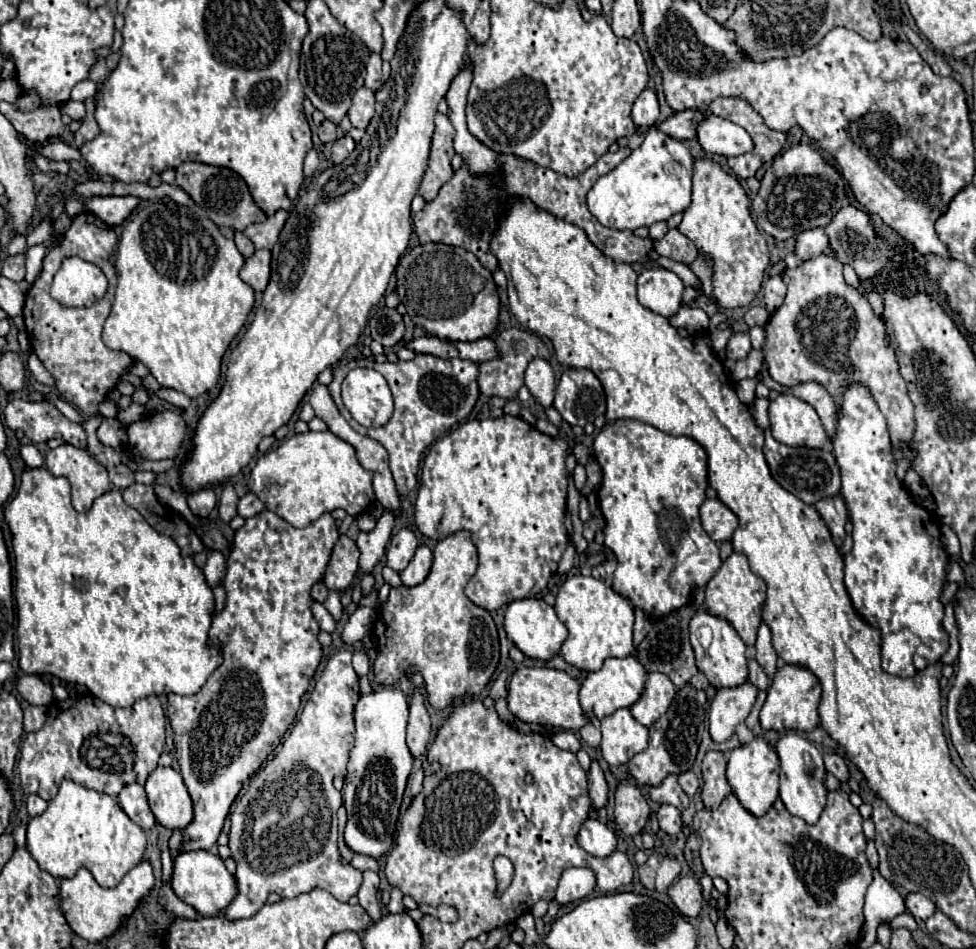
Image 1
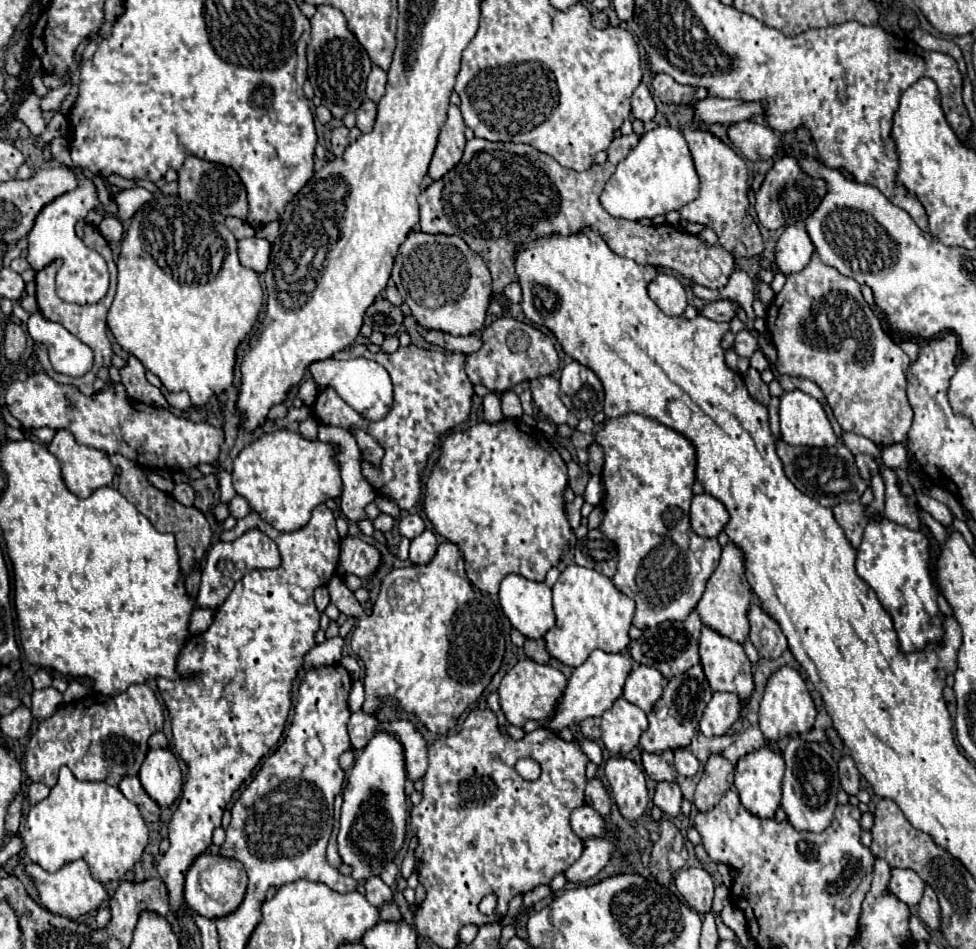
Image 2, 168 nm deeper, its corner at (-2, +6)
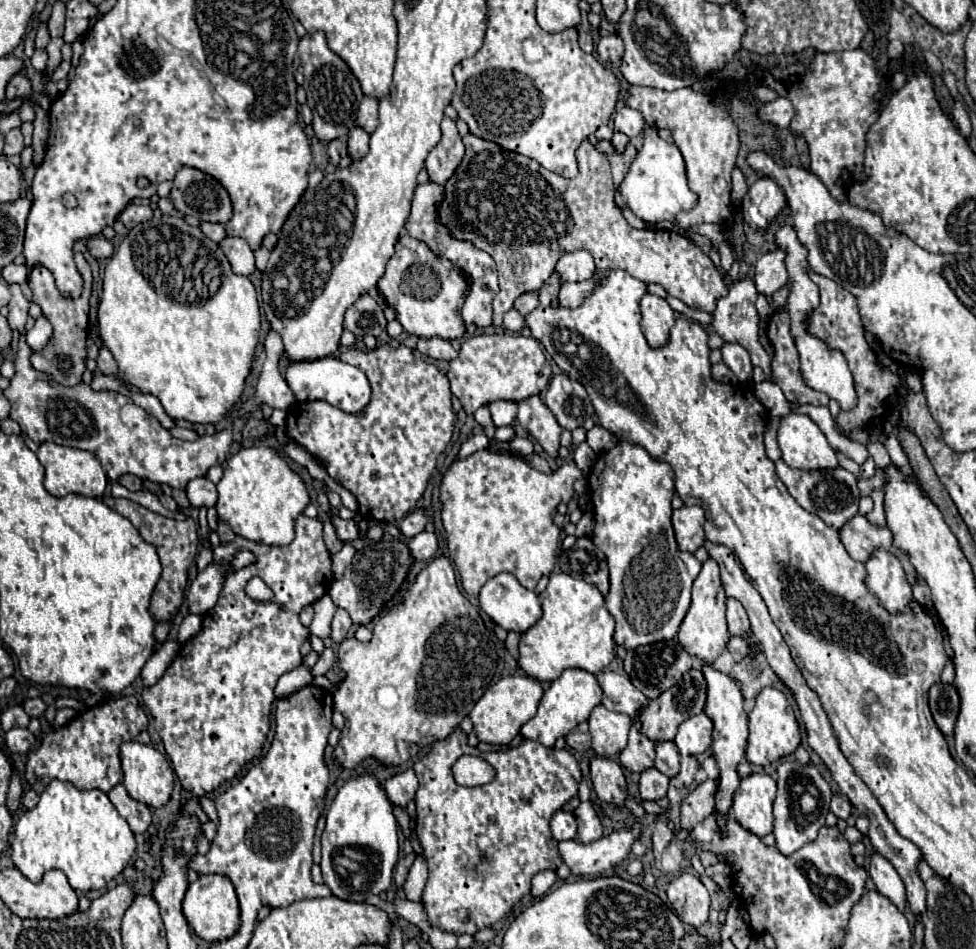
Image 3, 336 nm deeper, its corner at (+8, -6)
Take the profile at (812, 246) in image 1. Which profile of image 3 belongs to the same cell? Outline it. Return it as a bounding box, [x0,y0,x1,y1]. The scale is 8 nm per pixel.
[754,247,788,297]

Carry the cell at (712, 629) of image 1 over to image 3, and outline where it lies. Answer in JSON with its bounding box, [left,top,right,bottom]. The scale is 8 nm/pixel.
[702,663,748,825]

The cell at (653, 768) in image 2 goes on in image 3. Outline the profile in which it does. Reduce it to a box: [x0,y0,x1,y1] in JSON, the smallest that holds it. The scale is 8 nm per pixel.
[620,715,656,773]

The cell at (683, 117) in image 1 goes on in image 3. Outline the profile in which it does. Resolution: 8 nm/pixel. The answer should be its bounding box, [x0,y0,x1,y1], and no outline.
[758,97,794,129]

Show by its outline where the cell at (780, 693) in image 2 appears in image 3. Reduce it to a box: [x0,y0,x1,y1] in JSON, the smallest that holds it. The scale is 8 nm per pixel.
[746,687,800,765]

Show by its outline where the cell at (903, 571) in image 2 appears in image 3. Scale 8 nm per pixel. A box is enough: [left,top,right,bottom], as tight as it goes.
[866,547,914,613]

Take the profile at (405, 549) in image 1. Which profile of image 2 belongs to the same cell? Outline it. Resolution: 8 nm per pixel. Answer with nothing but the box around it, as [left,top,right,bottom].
[398,515,426,539]

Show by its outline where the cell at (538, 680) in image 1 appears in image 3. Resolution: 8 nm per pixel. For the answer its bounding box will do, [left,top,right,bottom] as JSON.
[470,675,544,745]

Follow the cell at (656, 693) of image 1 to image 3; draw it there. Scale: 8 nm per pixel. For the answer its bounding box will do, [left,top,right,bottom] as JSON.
[596,671,648,717]

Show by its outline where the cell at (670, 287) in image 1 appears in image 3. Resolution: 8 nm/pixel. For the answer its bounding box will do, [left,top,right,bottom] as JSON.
[640,293,674,347]

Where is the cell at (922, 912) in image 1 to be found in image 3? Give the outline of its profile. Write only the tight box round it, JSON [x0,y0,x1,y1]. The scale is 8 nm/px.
[868,853,908,911]

